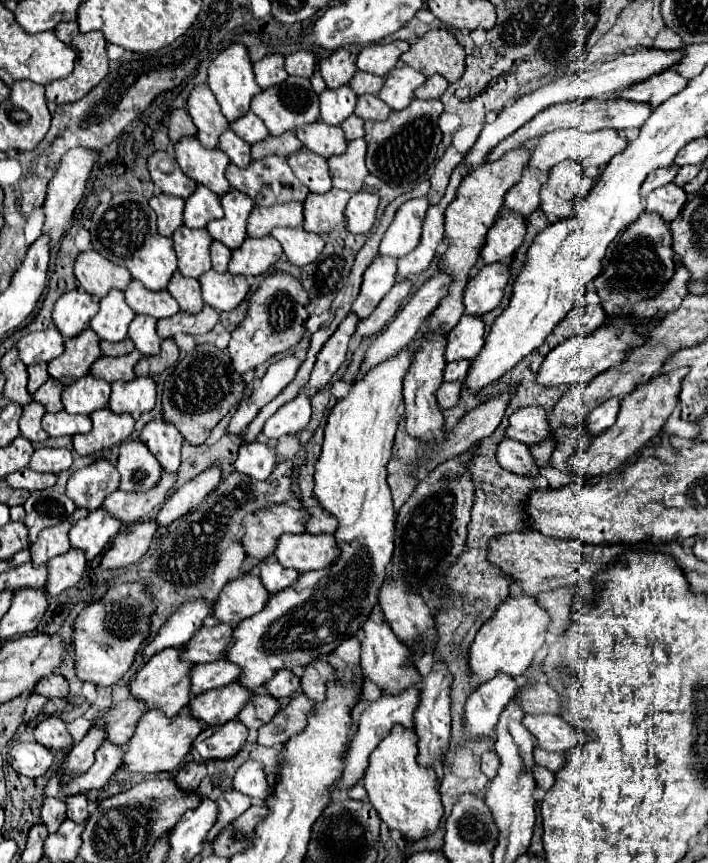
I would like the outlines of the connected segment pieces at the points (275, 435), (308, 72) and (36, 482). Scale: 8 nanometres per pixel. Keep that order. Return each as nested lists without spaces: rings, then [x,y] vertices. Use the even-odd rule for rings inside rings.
[[[307,393],[297,395],[293,401],[289,401],[287,405],[283,405],[273,417],[267,419],[267,423],[263,425],[263,433],[277,441],[283,435],[289,433],[299,433],[307,427],[311,417],[311,401]]]
[[[301,49],[295,53],[289,53],[285,57],[285,69],[289,75],[297,75],[297,77],[311,77],[313,75],[313,67],[315,67],[315,53]]]
[[[21,469],[15,473],[9,473],[5,479],[13,489],[27,489],[27,491],[37,491],[37,489],[47,489],[55,485],[55,475],[53,473],[39,473],[33,469]]]

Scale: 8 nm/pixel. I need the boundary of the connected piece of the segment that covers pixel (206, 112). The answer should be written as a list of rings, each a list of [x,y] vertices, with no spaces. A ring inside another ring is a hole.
[[[195,85],[191,99],[187,99],[187,111],[197,127],[197,139],[201,145],[213,149],[219,145],[219,135],[229,129],[229,121],[223,117],[221,107],[207,85]]]

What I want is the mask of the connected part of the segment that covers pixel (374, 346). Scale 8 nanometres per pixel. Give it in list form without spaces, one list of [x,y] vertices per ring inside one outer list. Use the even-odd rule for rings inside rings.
[[[437,273],[417,289],[389,327],[377,335],[365,351],[359,375],[365,375],[369,369],[371,373],[367,373],[367,377],[359,377],[349,395],[329,413],[323,449],[315,463],[313,493],[319,507],[337,517],[337,531],[333,537],[339,547],[339,557],[327,569],[301,573],[291,587],[269,595],[261,613],[235,627],[235,641],[225,651],[225,659],[241,669],[239,683],[251,691],[265,685],[275,671],[305,667],[319,655],[335,651],[341,641],[359,631],[371,609],[377,605],[379,585],[387,575],[387,565],[393,555],[395,509],[385,467],[391,459],[393,437],[399,425],[397,407],[403,399],[401,383],[407,373],[407,363],[411,363],[411,351],[417,347],[415,343],[411,345],[411,341],[419,333],[425,317],[429,317],[429,313],[435,311],[439,301],[447,295],[449,281],[447,273]]]

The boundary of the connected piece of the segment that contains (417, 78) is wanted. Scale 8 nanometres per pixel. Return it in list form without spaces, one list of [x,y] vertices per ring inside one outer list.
[[[407,65],[395,67],[391,69],[391,73],[385,75],[385,85],[379,91],[379,97],[395,111],[405,109],[413,99],[415,87],[423,85],[423,81],[425,81],[425,75],[419,73],[417,69]]]

